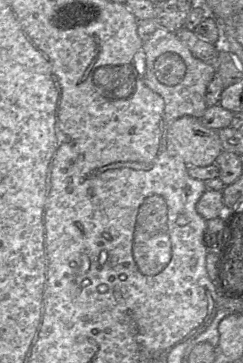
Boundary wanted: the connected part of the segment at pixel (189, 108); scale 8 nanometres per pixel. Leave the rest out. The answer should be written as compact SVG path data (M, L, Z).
M159 26L151 38L143 43L145 84L159 94L165 103L164 112L169 121L183 116L201 119L207 109L206 91L216 74L216 68L196 58L173 32Z

